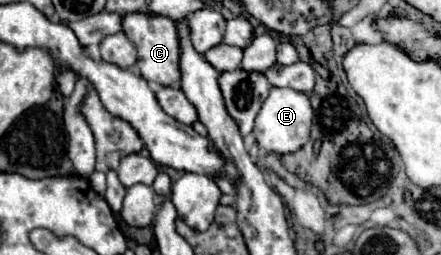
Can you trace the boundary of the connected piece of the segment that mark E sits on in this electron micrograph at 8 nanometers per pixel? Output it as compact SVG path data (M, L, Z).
M272 88L260 108L260 114L256 116L256 124L254 124L256 142L268 154L278 154L278 156L292 154L308 142L312 118L314 118L314 110L306 94L300 94L292 88Z

